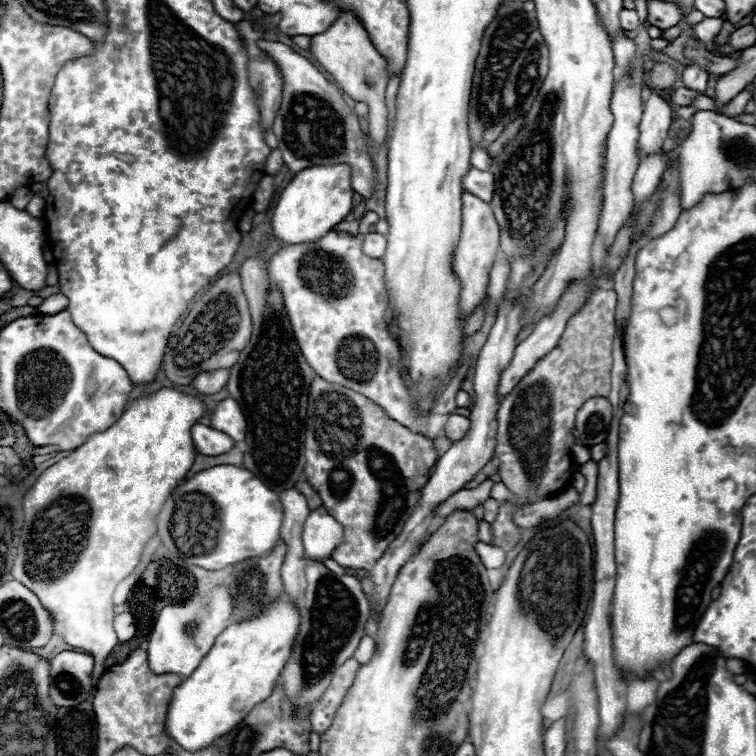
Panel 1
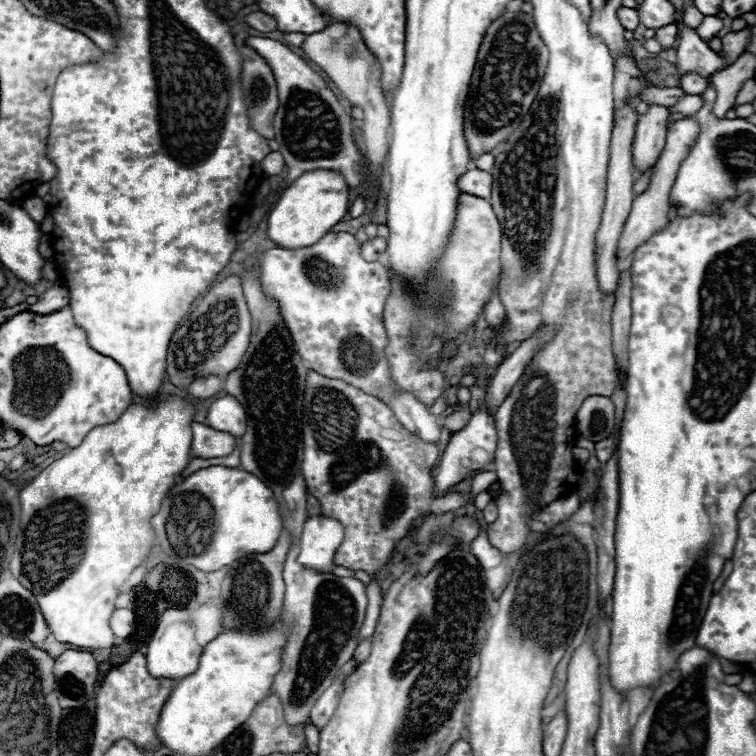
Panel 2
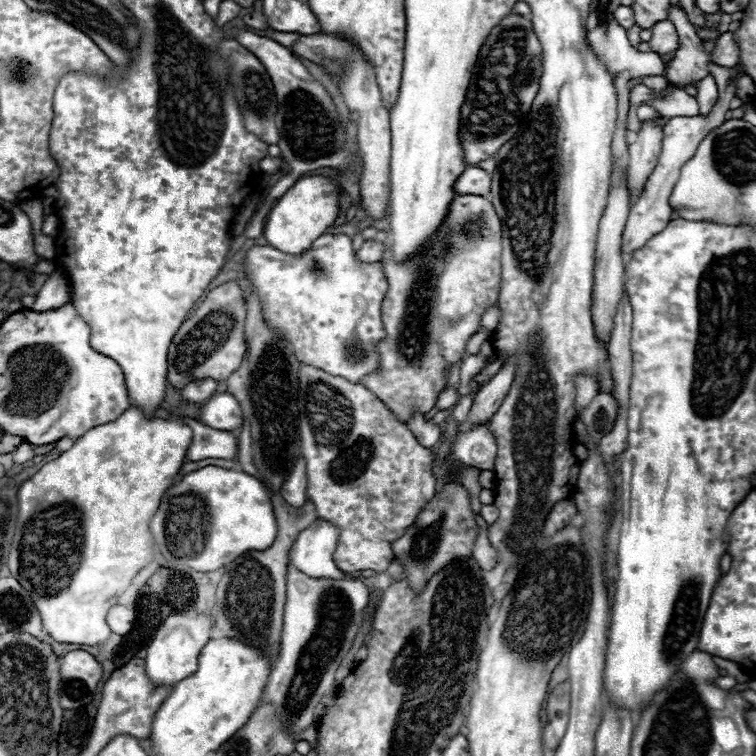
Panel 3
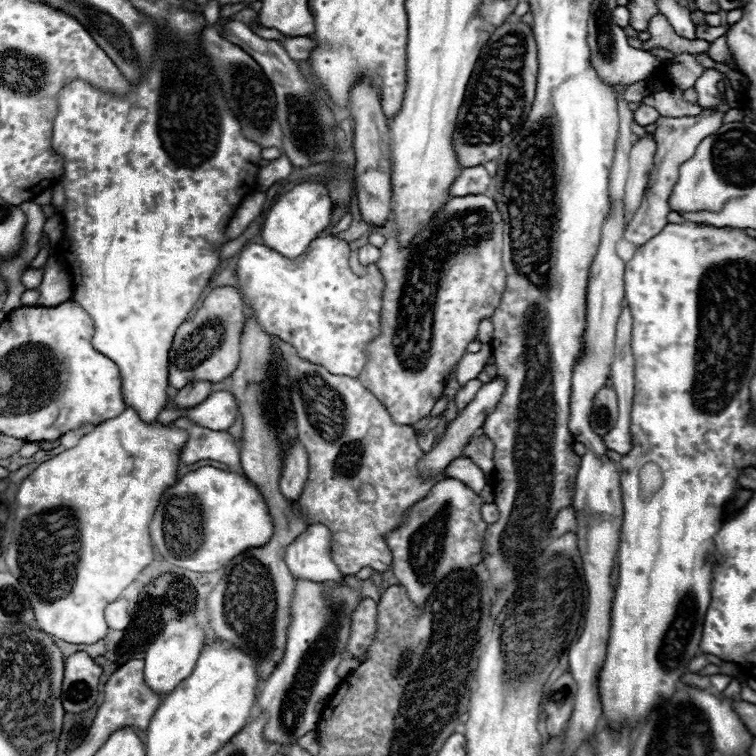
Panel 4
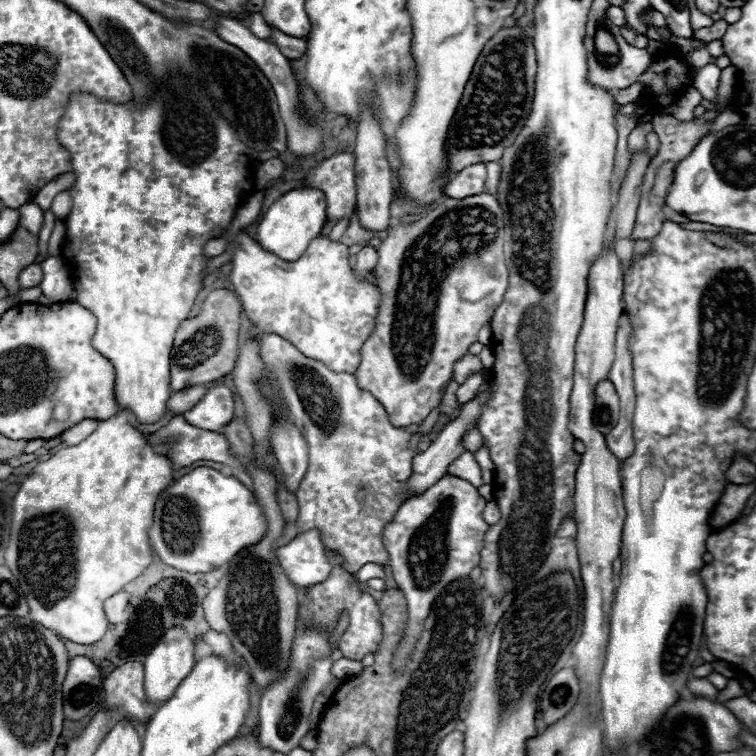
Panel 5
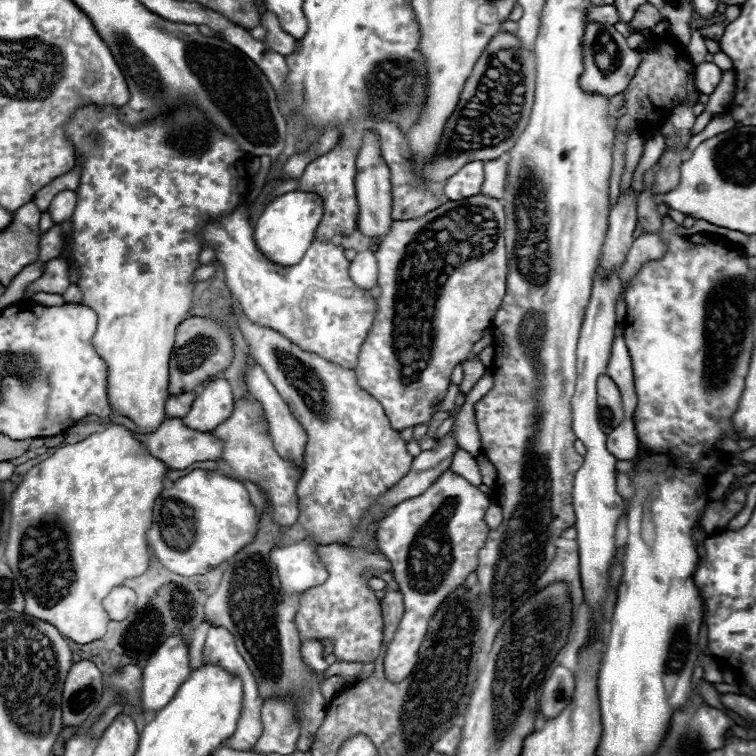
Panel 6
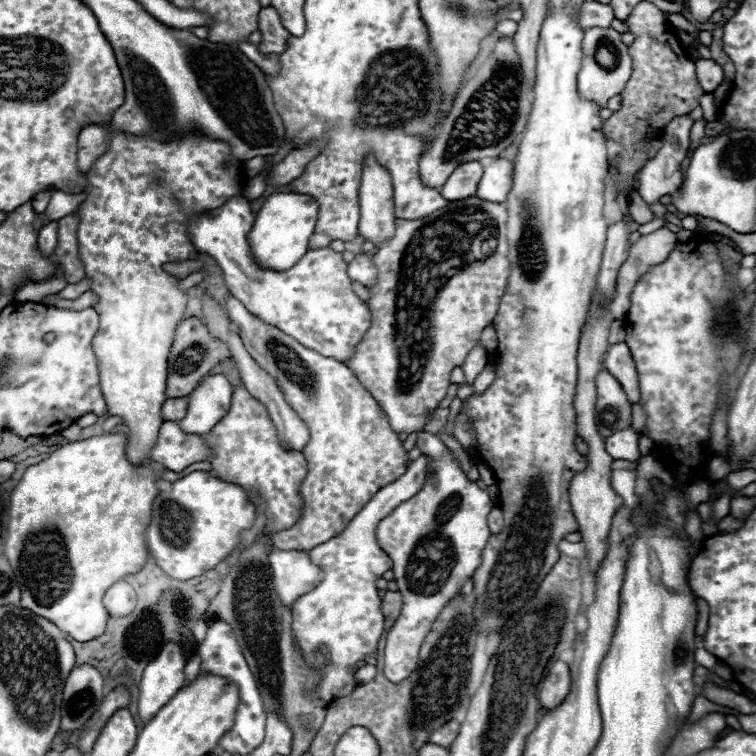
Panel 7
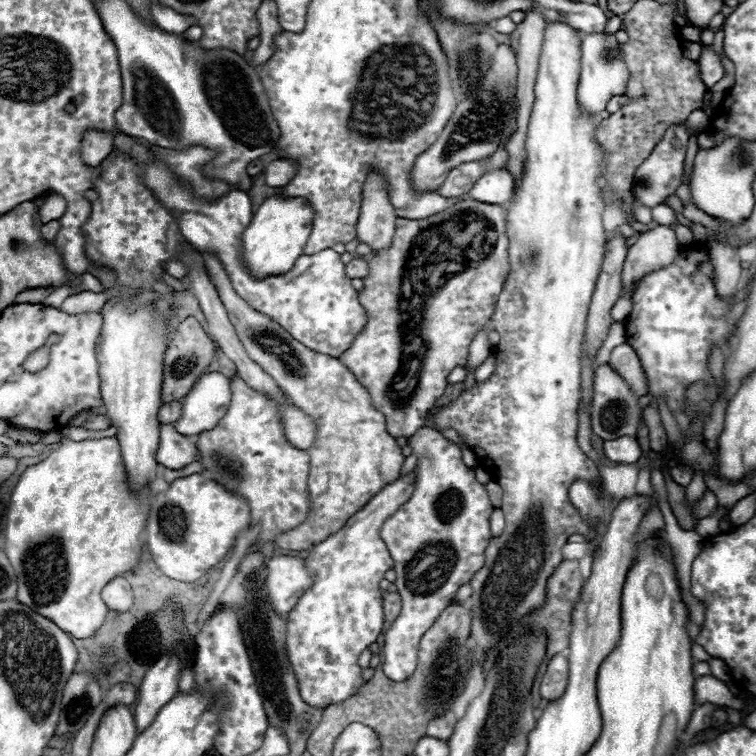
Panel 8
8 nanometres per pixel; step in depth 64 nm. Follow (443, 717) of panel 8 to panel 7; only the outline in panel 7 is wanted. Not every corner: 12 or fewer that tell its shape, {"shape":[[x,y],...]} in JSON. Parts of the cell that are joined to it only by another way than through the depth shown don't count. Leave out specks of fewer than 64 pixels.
{"shape":[[452,718],[432,732],[430,742],[450,748],[460,724]]}

